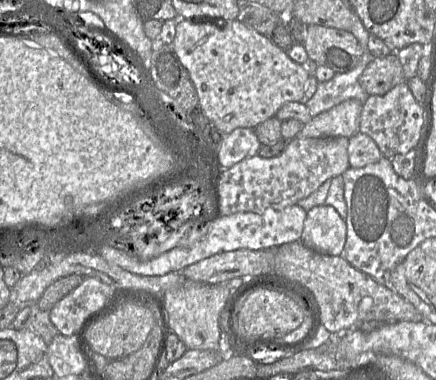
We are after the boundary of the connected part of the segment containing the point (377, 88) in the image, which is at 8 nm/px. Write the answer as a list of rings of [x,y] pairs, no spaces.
[[[395,53],[374,59],[359,79],[369,95],[385,95],[404,81],[402,64]]]

